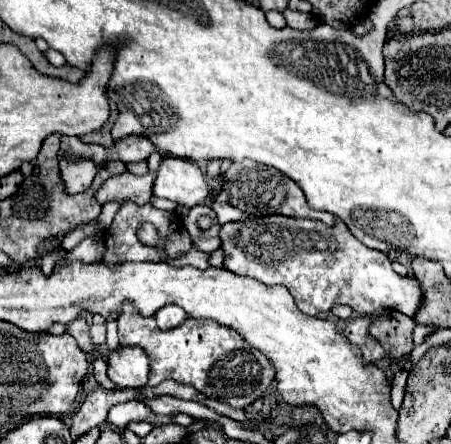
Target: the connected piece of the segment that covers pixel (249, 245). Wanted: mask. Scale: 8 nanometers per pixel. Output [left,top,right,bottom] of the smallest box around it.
[219,216,423,316]

